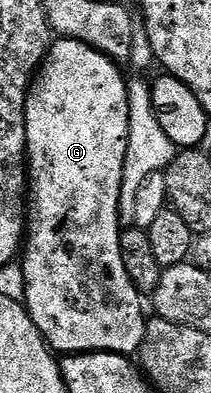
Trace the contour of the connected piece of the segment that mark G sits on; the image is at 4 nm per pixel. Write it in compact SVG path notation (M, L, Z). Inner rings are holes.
M58 38L53 46L49 48L49 54L46 55L44 63L39 68L39 74L29 84L29 95L25 99L25 150L27 152L27 238L23 243L23 258L20 260L19 266L23 277L25 278L25 298L23 300L31 321L35 321L35 325L39 329L41 336L45 338L50 348L57 353L84 353L87 351L110 351L116 355L133 357L140 352L141 343L145 340L145 324L147 315L141 312L141 302L143 296L137 290L137 286L131 281L131 277L127 277L127 269L123 269L123 253L119 253L119 237L123 230L123 220L121 217L121 186L123 185L123 165L125 164L125 154L127 153L127 137L129 136L129 88L127 79L121 76L121 71L116 62L110 59L103 51L97 51L91 45L87 45L79 39Z

